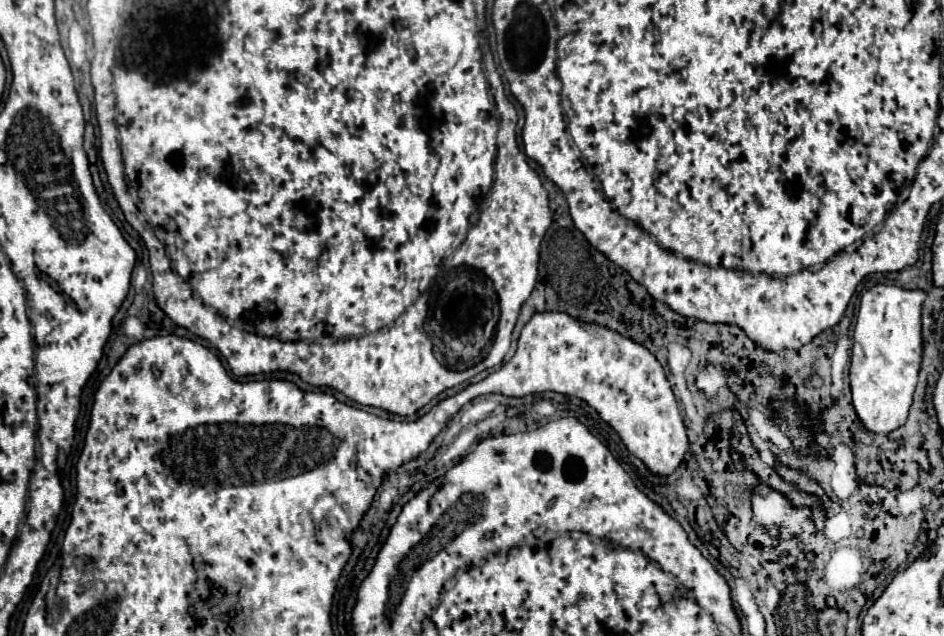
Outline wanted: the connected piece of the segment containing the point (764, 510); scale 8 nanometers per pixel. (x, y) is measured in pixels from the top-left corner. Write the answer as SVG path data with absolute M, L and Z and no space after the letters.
M757 487L753 495L753 515L755 521L769 531L773 531L773 527L777 525L779 537L783 539L791 539L795 535L811 535L817 531L807 507L789 507L787 499L779 491L773 491L769 487Z

